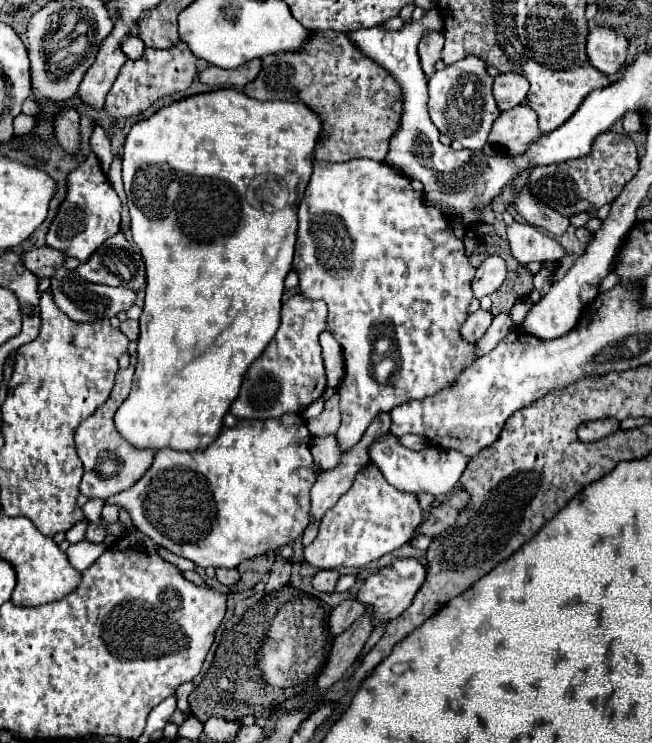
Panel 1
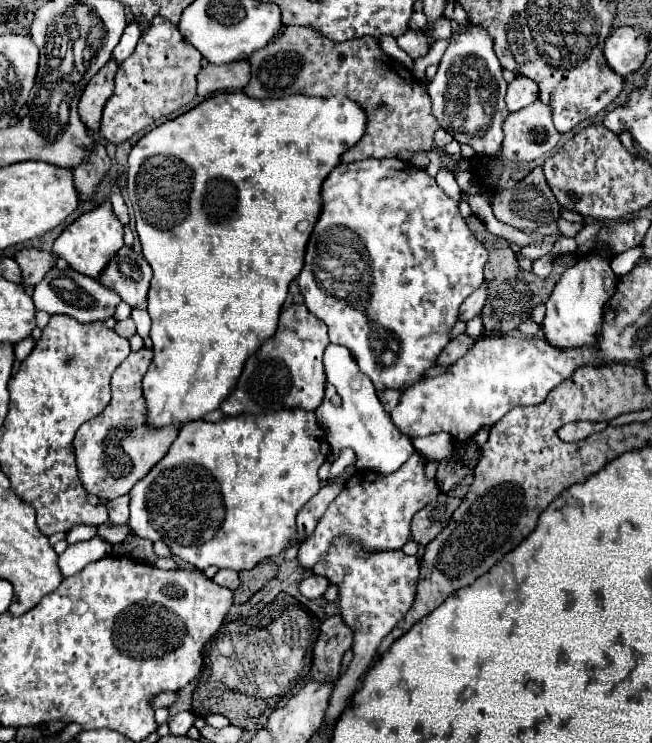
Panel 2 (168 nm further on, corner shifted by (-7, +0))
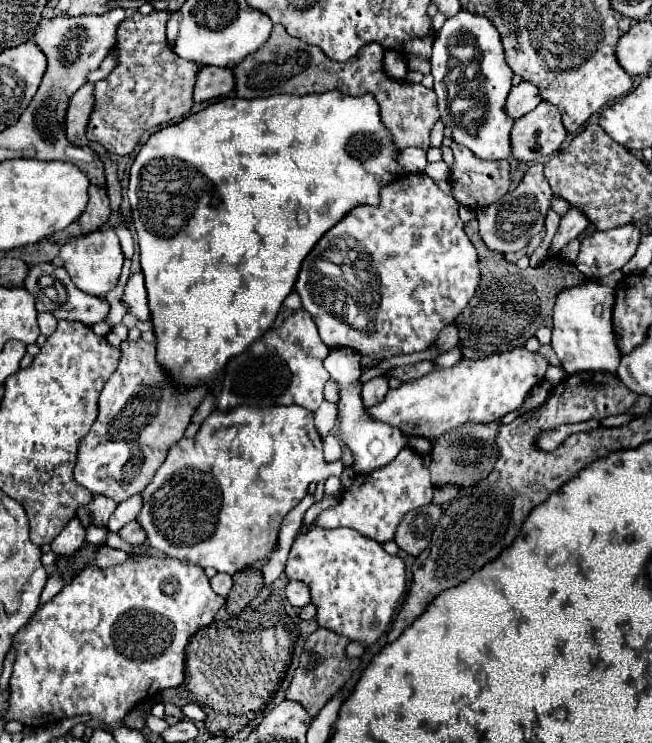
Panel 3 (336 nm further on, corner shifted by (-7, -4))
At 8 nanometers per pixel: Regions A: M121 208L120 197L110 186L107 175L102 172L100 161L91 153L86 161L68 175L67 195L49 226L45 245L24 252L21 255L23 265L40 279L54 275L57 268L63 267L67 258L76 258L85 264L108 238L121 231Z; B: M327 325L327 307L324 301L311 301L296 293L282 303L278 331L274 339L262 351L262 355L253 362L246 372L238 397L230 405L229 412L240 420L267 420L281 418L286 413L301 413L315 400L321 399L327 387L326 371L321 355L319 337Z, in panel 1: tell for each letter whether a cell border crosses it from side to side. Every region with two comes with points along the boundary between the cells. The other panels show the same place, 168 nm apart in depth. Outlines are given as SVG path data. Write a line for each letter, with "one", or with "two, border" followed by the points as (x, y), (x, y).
A: two, border (45, 245), (47, 244), (61, 251), (67, 257)
B: one

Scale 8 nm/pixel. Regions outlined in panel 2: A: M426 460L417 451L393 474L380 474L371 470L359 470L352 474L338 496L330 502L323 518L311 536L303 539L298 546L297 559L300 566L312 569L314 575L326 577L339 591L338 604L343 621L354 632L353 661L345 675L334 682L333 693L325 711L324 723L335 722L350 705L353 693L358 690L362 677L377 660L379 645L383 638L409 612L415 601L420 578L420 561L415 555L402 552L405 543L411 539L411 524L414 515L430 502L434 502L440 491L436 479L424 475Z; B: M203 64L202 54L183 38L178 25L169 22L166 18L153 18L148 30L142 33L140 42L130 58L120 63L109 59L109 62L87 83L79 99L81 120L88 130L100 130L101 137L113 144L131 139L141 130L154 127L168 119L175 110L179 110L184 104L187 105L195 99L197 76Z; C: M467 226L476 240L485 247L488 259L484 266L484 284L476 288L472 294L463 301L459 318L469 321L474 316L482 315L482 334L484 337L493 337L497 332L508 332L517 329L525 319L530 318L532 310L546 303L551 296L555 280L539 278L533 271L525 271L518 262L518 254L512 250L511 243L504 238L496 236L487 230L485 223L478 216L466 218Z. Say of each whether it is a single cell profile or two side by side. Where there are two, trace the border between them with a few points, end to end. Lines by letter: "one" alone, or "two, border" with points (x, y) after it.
A: two, border (401, 550), (365, 553), (339, 536), (312, 568)
B: two, border (118, 63), (113, 79), (113, 91), (106, 99), (102, 109), (99, 121), (100, 129)
C: two, border (485, 282), (488, 286), (488, 296), (481, 307), (480, 313)

